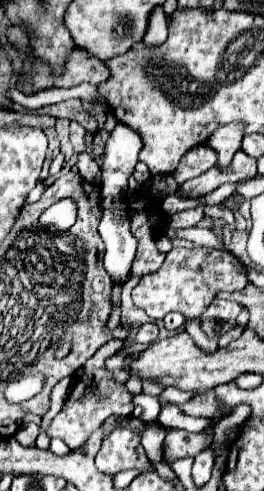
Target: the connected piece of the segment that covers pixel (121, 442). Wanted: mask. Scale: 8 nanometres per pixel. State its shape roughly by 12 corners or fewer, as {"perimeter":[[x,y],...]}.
{"perimeter":[[115,429],[105,437],[95,465],[115,475],[153,471],[141,435]]}

